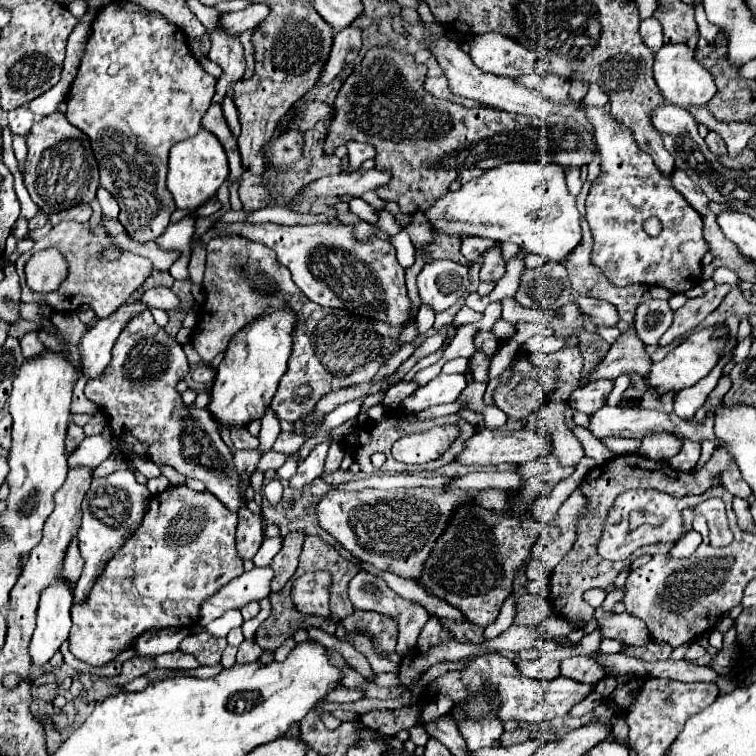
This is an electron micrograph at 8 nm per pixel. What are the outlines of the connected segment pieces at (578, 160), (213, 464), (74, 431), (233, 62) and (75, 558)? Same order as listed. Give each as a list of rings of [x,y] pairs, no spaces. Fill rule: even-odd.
[[[390,46],[368,50],[364,60],[354,68],[354,72],[348,76],[348,80],[344,82],[334,100],[336,116],[334,120],[330,120],[324,144],[326,154],[332,154],[336,146],[346,144],[348,140],[372,144],[376,148],[376,168],[388,170],[392,174],[390,182],[378,188],[378,198],[396,202],[402,214],[428,210],[428,206],[432,206],[436,198],[442,198],[450,190],[450,184],[466,168],[486,170],[496,168],[504,162],[530,162],[530,160],[546,164],[556,162],[564,168],[590,164],[594,152],[594,140],[576,120],[558,114],[552,114],[550,120],[528,118],[524,114],[508,114],[506,110],[494,110],[484,104],[470,110],[450,100],[438,100],[432,94],[428,94],[422,86],[424,78],[426,78],[426,66],[416,64],[412,54],[396,52]]]
[[[144,310],[144,314],[130,320],[128,326],[122,330],[122,334],[118,336],[112,348],[110,364],[104,368],[102,374],[88,380],[84,394],[88,400],[96,402],[98,406],[104,406],[104,412],[110,416],[110,428],[114,436],[116,438],[122,436],[122,440],[130,446],[132,452],[140,454],[142,458],[150,458],[156,464],[158,462],[170,464],[188,478],[202,480],[206,484],[206,490],[212,492],[228,510],[236,514],[240,506],[246,504],[246,498],[240,494],[240,486],[242,486],[240,472],[234,466],[230,448],[222,442],[218,434],[218,424],[212,418],[212,414],[206,408],[198,410],[192,406],[184,406],[180,394],[174,390],[176,382],[182,380],[186,374],[188,374],[188,362],[182,346],[176,340],[172,340],[164,332],[164,328],[156,324],[156,320],[148,310]]]
[[[70,424],[68,426],[68,436],[66,436],[66,454],[70,454],[72,450],[76,450],[76,446],[84,440],[84,432],[78,424]]]
[[[220,22],[214,28],[214,32],[210,32],[208,36],[210,36],[208,58],[212,62],[220,64],[224,70],[224,74],[220,76],[220,80],[216,84],[216,94],[214,94],[212,102],[222,102],[224,96],[228,94],[230,86],[244,76],[244,64],[246,64],[244,50],[242,50],[240,34],[228,34]]]
[[[76,538],[70,542],[68,546],[68,552],[66,552],[66,558],[64,558],[64,570],[62,570],[62,576],[68,578],[72,584],[76,584],[76,580],[80,578],[84,568],[84,558],[80,558],[80,552],[78,552],[78,542]]]

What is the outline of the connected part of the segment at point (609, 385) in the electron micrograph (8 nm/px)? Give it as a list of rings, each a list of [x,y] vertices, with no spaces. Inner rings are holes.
[[[594,380],[582,388],[576,388],[570,394],[568,402],[574,410],[580,410],[590,416],[596,410],[600,410],[602,406],[606,406],[606,400],[608,400],[608,394],[612,392],[612,388],[614,388],[612,380]]]

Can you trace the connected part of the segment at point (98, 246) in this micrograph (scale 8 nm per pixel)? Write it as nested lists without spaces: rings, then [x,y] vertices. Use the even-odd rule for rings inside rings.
[[[60,222],[50,230],[48,236],[36,240],[32,250],[19,256],[16,269],[20,278],[22,302],[43,302],[56,312],[72,312],[72,310],[78,310],[78,306],[88,304],[96,312],[96,316],[110,316],[120,304],[124,304],[132,296],[134,290],[138,290],[144,284],[144,280],[150,276],[152,262],[144,256],[136,256],[132,252],[116,248],[106,236],[102,226],[90,232],[88,222],[86,224]],[[46,248],[58,248],[62,252],[62,256],[68,260],[68,276],[56,292],[38,294],[27,286],[24,269],[36,252]]]

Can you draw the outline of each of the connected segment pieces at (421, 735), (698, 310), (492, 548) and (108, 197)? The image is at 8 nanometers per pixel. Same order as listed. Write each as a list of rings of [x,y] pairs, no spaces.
[[[416,724],[412,728],[408,728],[410,732],[410,740],[416,744],[416,746],[424,746],[426,740],[428,740],[428,734],[426,734],[426,728],[422,724]]]
[[[722,284],[722,286],[716,286],[714,290],[706,292],[704,296],[700,298],[694,298],[694,300],[688,300],[682,308],[678,308],[674,312],[674,322],[672,326],[666,330],[666,334],[660,338],[660,346],[666,346],[670,344],[676,336],[696,328],[714,308],[718,308],[718,304],[722,302],[722,298],[730,292],[730,284]]]
[[[546,454],[532,462],[520,464],[516,472],[522,476],[524,484],[508,490],[510,510],[496,514],[476,502],[460,504],[452,512],[442,536],[436,540],[436,546],[424,562],[420,576],[420,584],[430,590],[432,596],[458,608],[464,618],[478,626],[488,626],[496,620],[502,602],[508,594],[512,594],[514,576],[530,558],[532,546],[536,546],[540,532],[546,530],[552,538],[560,536],[554,522],[542,524],[534,518],[534,502],[552,492],[558,482],[572,476],[574,468],[562,468],[552,454]]]
[[[102,186],[98,188],[98,200],[100,200],[100,206],[102,206],[102,214],[104,216],[110,216],[110,218],[116,218],[118,216],[118,202],[112,198],[112,194],[108,190],[104,190]]]

